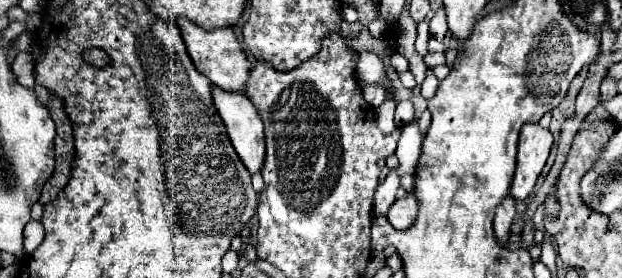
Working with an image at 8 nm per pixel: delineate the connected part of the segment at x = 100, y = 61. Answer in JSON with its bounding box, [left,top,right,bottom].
[83,48,109,68]

